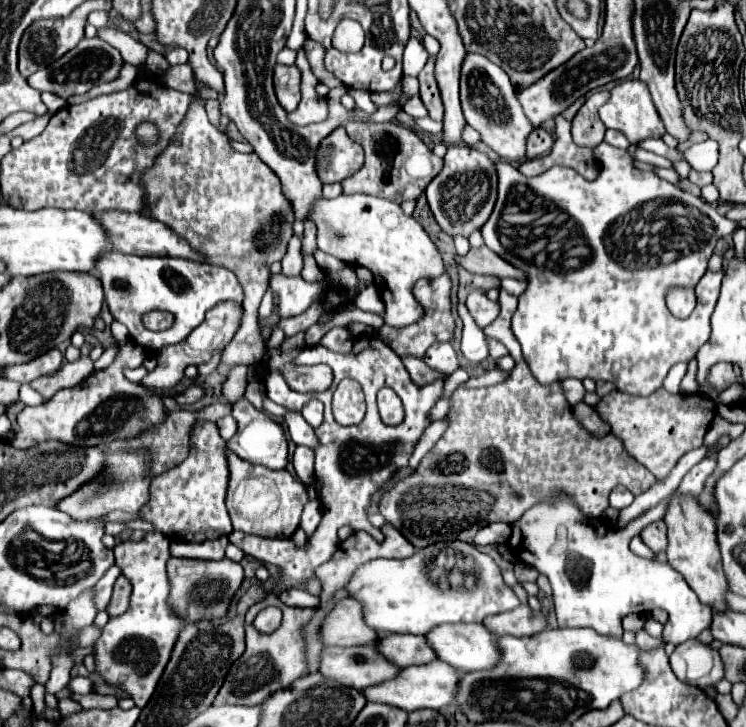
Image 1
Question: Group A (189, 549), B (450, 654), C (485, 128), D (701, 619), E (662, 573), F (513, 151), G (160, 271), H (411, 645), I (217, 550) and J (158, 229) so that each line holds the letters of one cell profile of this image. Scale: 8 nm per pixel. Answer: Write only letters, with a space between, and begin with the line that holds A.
A I
B
C F
D E
G
H
J

